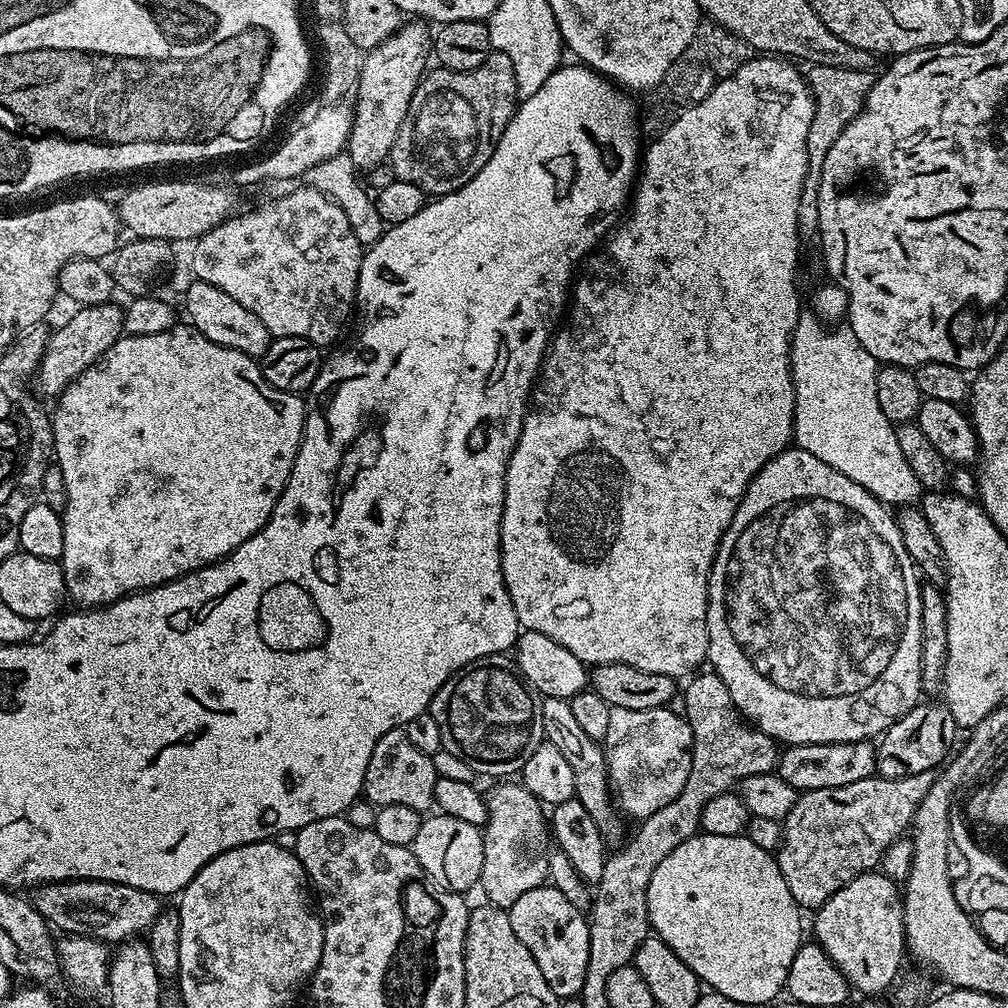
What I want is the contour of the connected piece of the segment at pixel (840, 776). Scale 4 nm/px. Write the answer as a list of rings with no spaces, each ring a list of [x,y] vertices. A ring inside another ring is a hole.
[[[868,740],[838,742],[837,744],[790,744],[779,753],[778,775],[800,792],[822,790],[834,786],[850,786],[850,782],[862,782],[862,778],[876,772],[876,744]]]

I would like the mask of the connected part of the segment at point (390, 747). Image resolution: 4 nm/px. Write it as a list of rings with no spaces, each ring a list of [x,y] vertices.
[[[395,728],[378,738],[378,746],[374,746],[374,754],[370,754],[362,796],[372,806],[410,806],[410,810],[424,814],[429,811],[428,807],[435,805],[437,779],[431,756],[417,750],[410,738],[406,738],[403,728]]]

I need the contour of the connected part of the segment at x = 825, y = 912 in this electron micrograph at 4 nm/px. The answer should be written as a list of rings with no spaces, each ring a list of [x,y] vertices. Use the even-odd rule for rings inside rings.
[[[879,870],[856,876],[825,904],[815,909],[815,943],[838,966],[849,985],[868,998],[876,998],[897,983],[900,963],[906,960],[904,901],[901,889]],[[896,980],[896,981],[895,981]]]

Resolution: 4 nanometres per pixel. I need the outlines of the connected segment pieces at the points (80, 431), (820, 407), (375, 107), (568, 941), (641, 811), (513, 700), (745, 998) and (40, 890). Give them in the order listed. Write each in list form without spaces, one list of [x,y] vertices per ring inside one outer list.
[[[177,326],[170,330],[162,330],[158,334],[142,334],[141,336],[125,334],[121,336],[118,342],[114,342],[114,346],[110,346],[110,350],[106,350],[106,354],[99,356],[85,372],[78,374],[78,378],[74,378],[74,382],[70,382],[66,386],[64,392],[55,397],[54,404],[56,404],[56,409],[53,407],[50,412],[52,433],[54,434],[54,463],[62,470],[62,478],[66,478],[66,506],[62,513],[62,554],[58,563],[64,569],[64,591],[67,599],[69,601],[73,600],[76,603],[73,605],[84,610],[112,604],[115,600],[119,600],[120,597],[126,596],[130,592],[139,592],[146,588],[158,588],[162,584],[167,584],[169,580],[177,580],[179,576],[184,576],[187,572],[197,572],[199,568],[206,568],[209,564],[215,564],[216,561],[227,558],[235,548],[242,546],[242,542],[246,542],[254,534],[261,532],[290,478],[294,458],[300,449],[300,440],[304,437],[306,404],[297,393],[283,392],[274,386],[270,386],[270,382],[266,382],[266,378],[260,373],[259,363],[253,357],[242,354],[233,348],[222,346],[218,342],[210,342],[210,338],[206,338],[197,328],[191,326]]]
[[[811,310],[800,315],[791,338],[795,447],[834,466],[885,506],[915,505],[922,496],[920,483],[902,458],[894,425],[878,406],[878,362],[847,327],[829,326]]]
[[[420,22],[405,23],[394,35],[386,38],[386,42],[382,42],[365,55],[360,67],[360,80],[354,89],[356,104],[354,103],[352,129],[346,145],[346,150],[350,158],[354,158],[354,166],[358,170],[374,169],[391,157],[394,138],[398,138],[398,130],[412,107],[412,95],[425,75],[424,59],[427,56],[429,59],[430,56],[430,32],[423,27],[427,28]]]
[[[541,886],[526,891],[507,909],[514,934],[522,938],[522,946],[534,954],[542,978],[561,998],[579,997],[586,978],[586,962],[590,962],[590,934],[585,913],[575,908],[562,891],[553,886]]]
[[[612,707],[602,747],[614,803],[625,817],[633,816],[633,821],[645,820],[654,810],[662,810],[686,786],[692,765],[692,731],[683,715],[673,712],[671,707],[654,710]]]
[[[511,655],[478,658],[455,672],[432,699],[430,711],[442,730],[443,751],[458,754],[481,777],[515,777],[526,766],[526,758],[546,740],[541,697],[516,671]]]
[[[701,831],[697,835],[686,838],[686,842],[674,846],[674,850],[670,850],[670,854],[666,854],[666,858],[662,858],[662,862],[658,862],[658,866],[650,878],[646,902],[648,903],[648,923],[651,931],[660,936],[662,942],[666,942],[666,946],[670,946],[670,950],[674,950],[674,954],[678,954],[678,958],[682,958],[682,962],[686,962],[686,966],[690,966],[690,970],[694,970],[701,985],[707,986],[718,994],[726,994],[726,998],[734,998],[734,1002],[746,1002],[749,1006],[768,1004],[779,992],[785,991],[790,966],[794,962],[794,954],[798,954],[802,943],[802,937],[800,937],[802,909],[794,902],[794,894],[790,894],[790,886],[786,886],[786,878],[782,878],[782,870],[778,866],[775,855],[759,846],[754,846],[754,842],[750,842],[750,838],[746,834],[723,836]]]
[[[63,880],[57,884],[42,884],[31,893],[34,907],[44,915],[53,929],[69,936],[85,936],[91,940],[102,940],[109,946],[119,946],[141,934],[147,933],[162,909],[161,897],[150,890],[138,890],[138,886],[126,886],[105,880]]]

